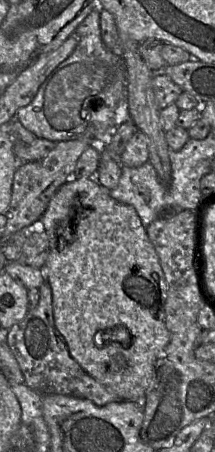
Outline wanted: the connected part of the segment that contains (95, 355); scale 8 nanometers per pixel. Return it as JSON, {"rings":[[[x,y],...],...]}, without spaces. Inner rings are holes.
{"rings":[[[97,174],[91,178],[70,179],[65,182],[52,196],[48,207],[40,218],[49,240],[49,254],[43,267],[39,268],[45,275],[45,281],[50,285],[52,290],[53,316],[54,323],[59,333],[64,338],[70,355],[80,364],[80,366],[96,381],[105,386],[110,392],[116,394],[122,401],[136,402],[142,404],[144,408],[145,395],[148,387],[152,384],[154,377],[155,362],[160,353],[168,345],[170,334],[165,326],[164,304],[167,296],[167,284],[159,263],[158,255],[150,242],[141,220],[132,206],[122,204],[109,195],[109,189],[98,183]],[[125,329],[129,332],[130,343],[128,346],[122,345],[115,341],[118,334],[123,334]],[[102,330],[104,333],[102,339],[105,345],[97,347],[93,342],[95,332]]]}

